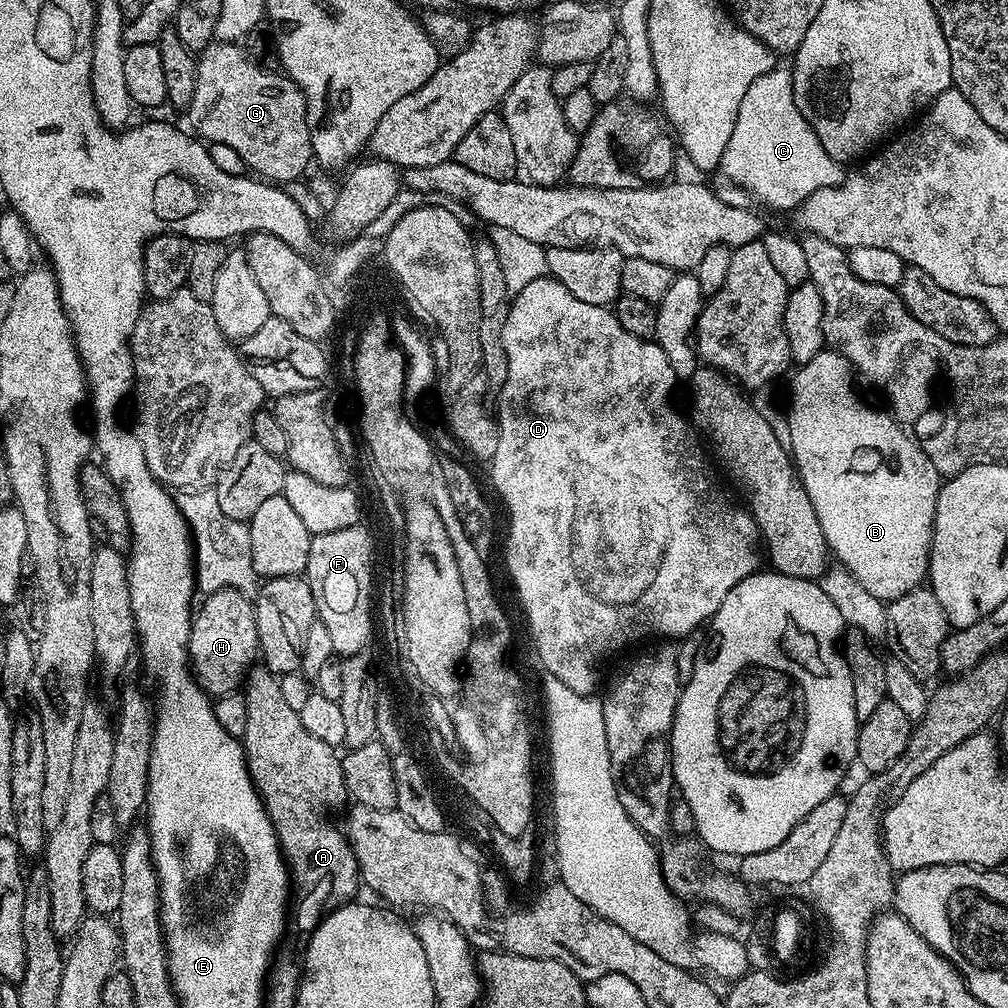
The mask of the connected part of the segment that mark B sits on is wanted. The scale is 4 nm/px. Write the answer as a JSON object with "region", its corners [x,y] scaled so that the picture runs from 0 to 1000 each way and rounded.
{"region":[[[818,347],[808,351],[808,355],[804,355],[804,359],[793,362],[789,367],[790,370],[788,370],[789,368],[785,370],[785,373],[787,372],[786,394],[783,395],[782,407],[780,406],[780,414],[784,423],[784,452],[788,457],[792,475],[808,502],[808,510],[812,510],[812,518],[815,522],[815,530],[821,539],[822,549],[828,555],[830,552],[833,555],[830,556],[832,563],[838,563],[843,569],[847,569],[847,573],[851,573],[851,577],[855,577],[855,581],[859,581],[859,585],[863,585],[863,589],[867,589],[867,593],[878,597],[895,593],[895,589],[914,582],[918,578],[921,569],[921,549],[925,546],[925,523],[927,522],[927,510],[929,509],[929,495],[933,489],[935,479],[933,468],[927,466],[927,458],[923,458],[923,454],[917,449],[916,443],[910,438],[908,440],[893,426],[896,424],[880,408],[877,408],[878,410],[868,409],[867,406],[860,405],[853,398],[853,393],[849,390],[848,383],[845,382],[847,366],[841,360],[839,354],[833,352],[832,349]]]}

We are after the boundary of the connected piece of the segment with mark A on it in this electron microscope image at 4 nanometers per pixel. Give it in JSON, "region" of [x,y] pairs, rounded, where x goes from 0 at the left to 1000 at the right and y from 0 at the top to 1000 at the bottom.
{"region":[[[265,661],[251,662],[246,668],[240,683],[246,697],[240,737],[250,776],[274,818],[278,840],[293,866],[294,917],[302,927],[308,927],[329,902],[352,890],[349,888],[359,881],[359,874],[344,828],[321,814],[325,802],[346,793],[338,751],[333,750],[330,739],[312,732],[300,720],[295,699],[286,695],[278,675]]]}

